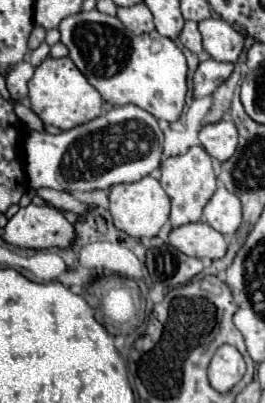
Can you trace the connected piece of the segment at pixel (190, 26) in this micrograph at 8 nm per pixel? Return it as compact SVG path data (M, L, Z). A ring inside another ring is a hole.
M191 20L185 22L185 26L183 26L181 34L179 34L179 42L191 52L201 52L203 50L201 48L201 34L199 34L195 22L191 22Z

